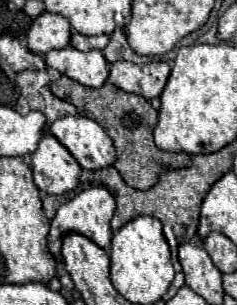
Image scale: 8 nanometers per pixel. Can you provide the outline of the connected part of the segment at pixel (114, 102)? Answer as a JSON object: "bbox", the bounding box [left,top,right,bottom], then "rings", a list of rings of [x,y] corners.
{"bbox":[49,75,191,189],"rings":[[[61,75],[59,81],[49,83],[49,89],[55,97],[59,97],[67,103],[73,103],[77,107],[79,115],[97,121],[105,129],[105,133],[113,139],[113,145],[117,151],[117,159],[115,159],[113,167],[121,173],[123,181],[127,185],[131,185],[133,189],[149,189],[157,183],[157,179],[163,171],[181,169],[191,163],[191,157],[187,153],[167,153],[167,151],[161,151],[155,147],[153,127],[157,123],[157,111],[147,103],[147,99],[133,95],[133,93],[125,93],[111,83],[105,83],[99,89],[91,89],[91,87],[79,85],[77,81],[73,81],[65,75]]]}

